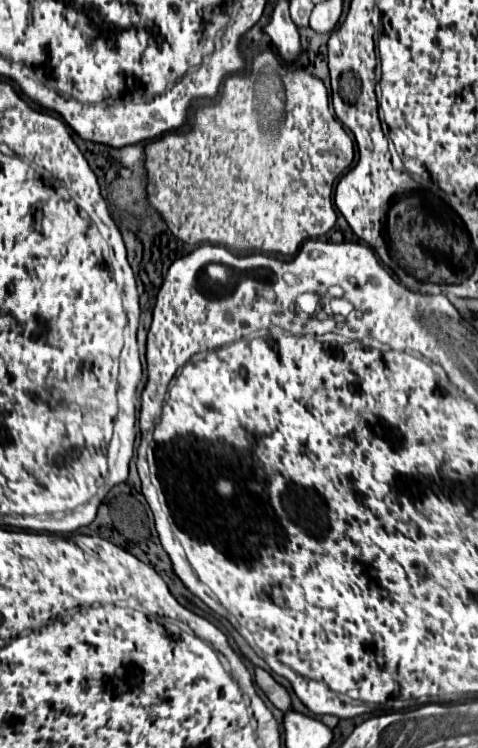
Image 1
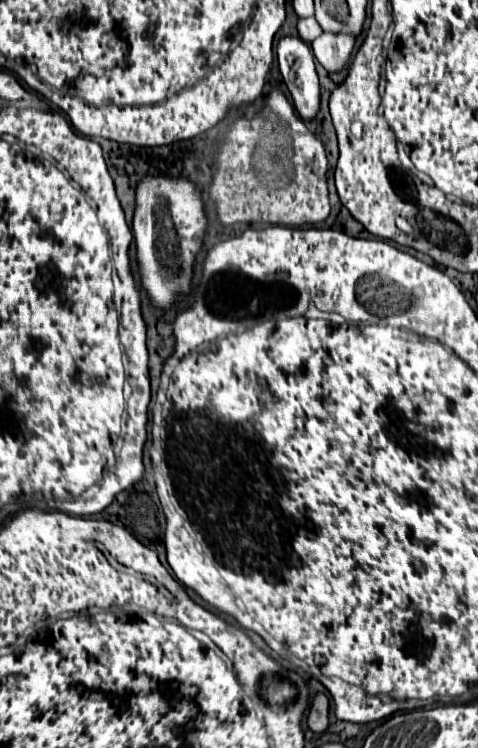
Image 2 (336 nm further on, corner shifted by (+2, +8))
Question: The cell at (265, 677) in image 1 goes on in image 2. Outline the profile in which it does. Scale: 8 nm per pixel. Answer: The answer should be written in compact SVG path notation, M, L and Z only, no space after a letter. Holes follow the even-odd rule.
M316 694L310 710L308 710L308 728L312 732L324 732L328 728L328 698L324 694Z

